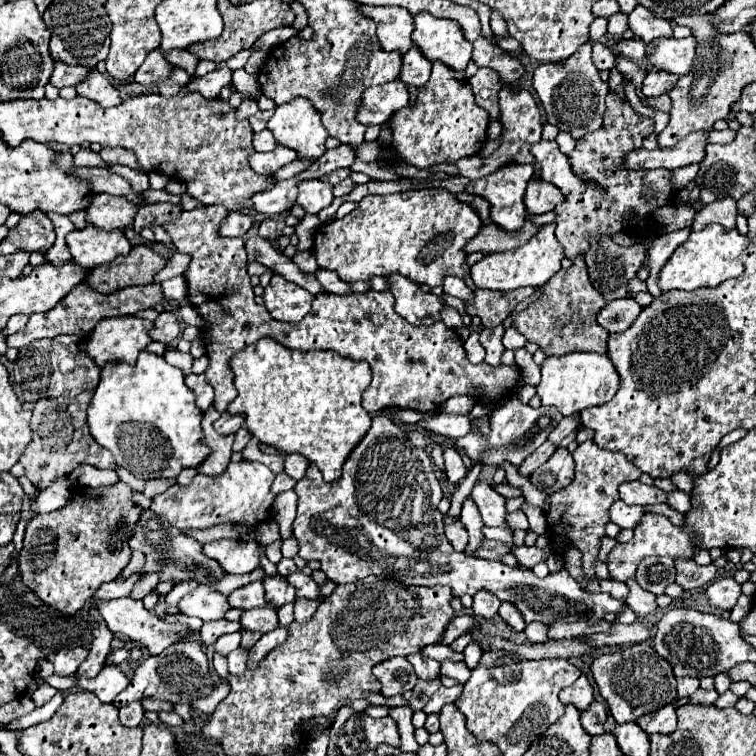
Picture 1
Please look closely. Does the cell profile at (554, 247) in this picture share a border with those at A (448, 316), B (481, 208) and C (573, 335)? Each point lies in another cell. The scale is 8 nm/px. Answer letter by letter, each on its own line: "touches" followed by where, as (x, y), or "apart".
A: apart
B: apart
C: touches (550, 278)

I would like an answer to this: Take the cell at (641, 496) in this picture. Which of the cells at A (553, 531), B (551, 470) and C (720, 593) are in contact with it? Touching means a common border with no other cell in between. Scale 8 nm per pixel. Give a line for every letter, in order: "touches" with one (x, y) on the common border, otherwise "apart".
A: touches (625, 482)
B: apart
C: apart

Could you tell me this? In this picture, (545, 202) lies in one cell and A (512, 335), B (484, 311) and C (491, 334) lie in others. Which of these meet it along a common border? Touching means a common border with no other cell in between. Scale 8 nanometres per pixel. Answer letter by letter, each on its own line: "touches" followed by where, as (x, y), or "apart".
A: apart
B: apart
C: apart

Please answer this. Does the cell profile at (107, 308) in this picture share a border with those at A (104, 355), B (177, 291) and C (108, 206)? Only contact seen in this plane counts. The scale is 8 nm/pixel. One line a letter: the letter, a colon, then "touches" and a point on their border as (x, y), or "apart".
A: touches (108, 318)
B: touches (161, 291)
C: apart

